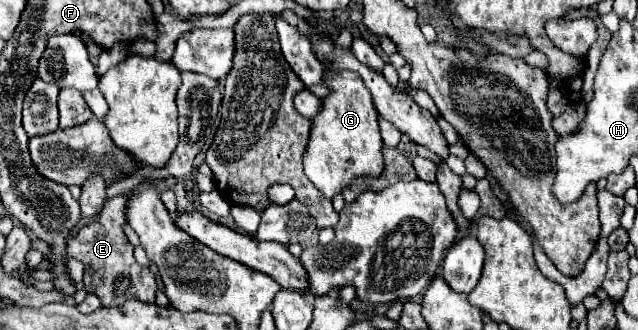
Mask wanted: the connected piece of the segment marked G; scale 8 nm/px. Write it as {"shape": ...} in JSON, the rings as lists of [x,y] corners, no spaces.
{"shape":[[[326,72],[324,84],[332,94],[322,100],[322,112],[312,120],[314,130],[304,156],[304,172],[312,184],[332,200],[354,180],[378,178],[384,172],[384,142],[380,138],[378,112],[372,104],[372,96],[356,72]]]}

